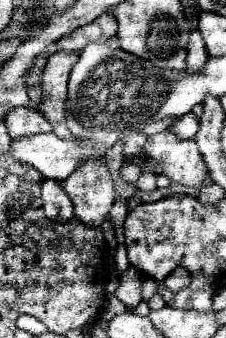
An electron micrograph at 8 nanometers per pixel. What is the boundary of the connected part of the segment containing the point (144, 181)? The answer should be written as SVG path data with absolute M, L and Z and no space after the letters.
M142 172L138 182L136 182L136 186L138 186L138 190L152 192L152 190L156 190L156 176L150 174L150 172Z

